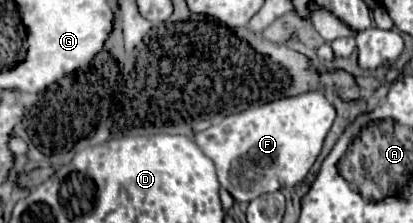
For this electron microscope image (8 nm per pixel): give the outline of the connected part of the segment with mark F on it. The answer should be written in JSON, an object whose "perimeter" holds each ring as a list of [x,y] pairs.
{"perimeter":[[[315,90],[231,114],[219,124],[197,132],[193,140],[215,162],[219,184],[233,200],[249,202],[265,192],[301,182],[315,164],[333,120],[335,108],[323,92]]]}

